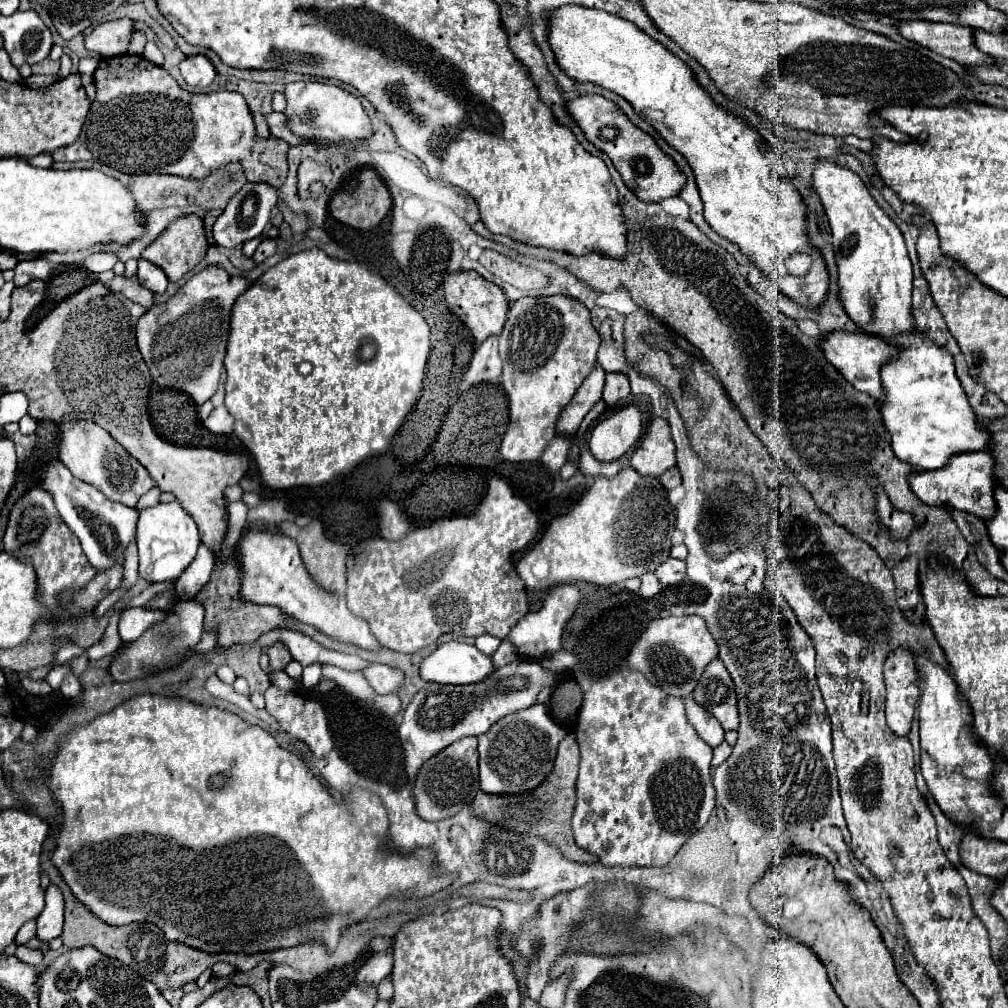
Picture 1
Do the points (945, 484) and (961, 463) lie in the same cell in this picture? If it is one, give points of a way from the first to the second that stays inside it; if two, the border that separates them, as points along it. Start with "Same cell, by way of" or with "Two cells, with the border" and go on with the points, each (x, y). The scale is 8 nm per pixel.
Same cell, by way of (952, 480)

